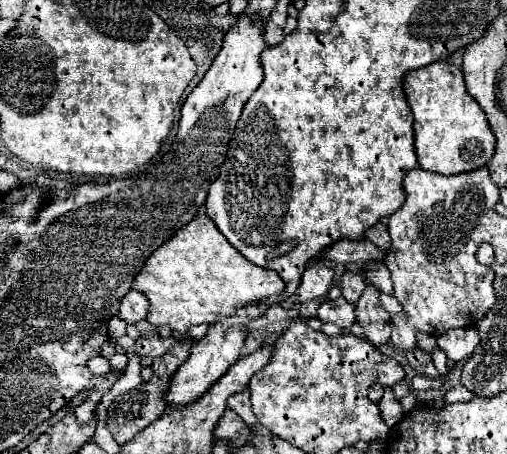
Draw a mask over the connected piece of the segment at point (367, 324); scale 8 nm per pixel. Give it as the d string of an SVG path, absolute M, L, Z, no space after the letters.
M365 277L365 291L359 297L357 303L357 323L365 329L367 341L371 341L375 347L389 341L391 335L391 315L381 307L379 295L381 291Z

